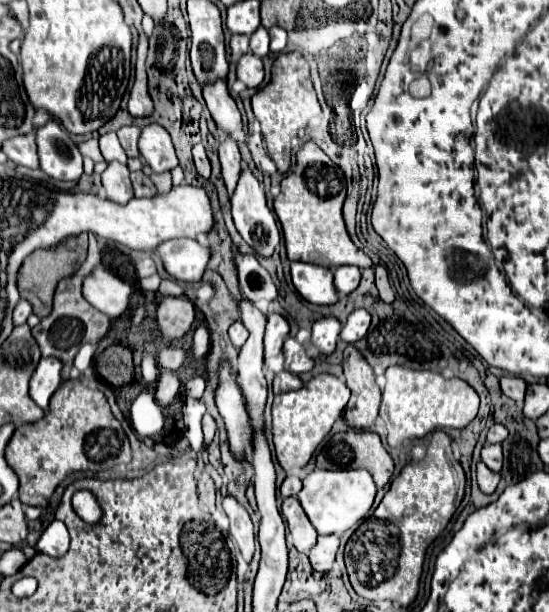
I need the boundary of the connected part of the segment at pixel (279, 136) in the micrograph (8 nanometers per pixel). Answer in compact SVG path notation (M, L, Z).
M299 51L281 53L271 69L271 81L259 89L251 97L251 107L261 123L261 131L267 143L267 153L275 161L281 173L287 173L291 165L291 141L297 137L301 127L307 127L309 119L321 113L321 105L317 101L313 83L311 83L311 69Z

